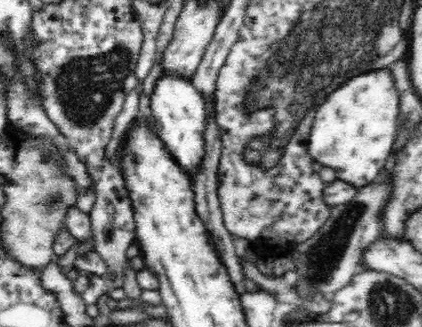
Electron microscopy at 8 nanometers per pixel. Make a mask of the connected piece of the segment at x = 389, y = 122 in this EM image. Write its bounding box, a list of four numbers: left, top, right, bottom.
[309,69,400,189]

